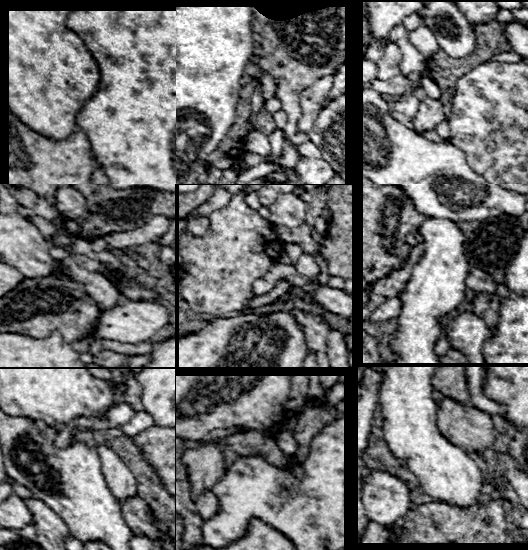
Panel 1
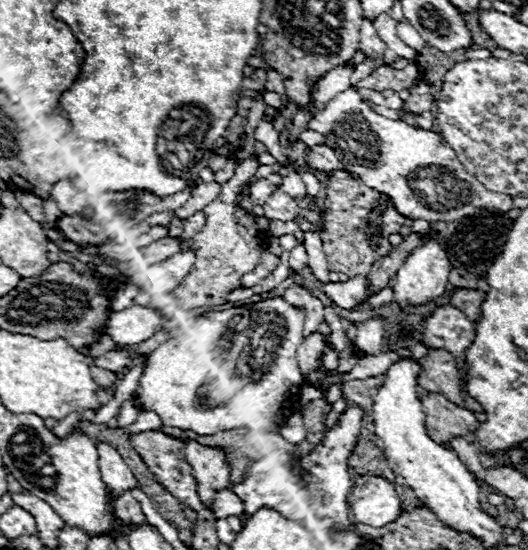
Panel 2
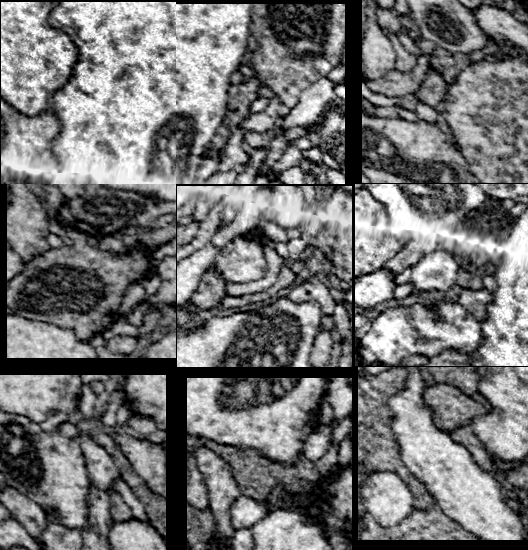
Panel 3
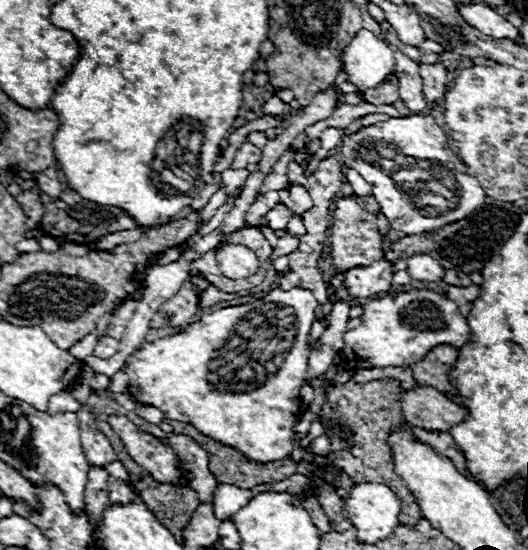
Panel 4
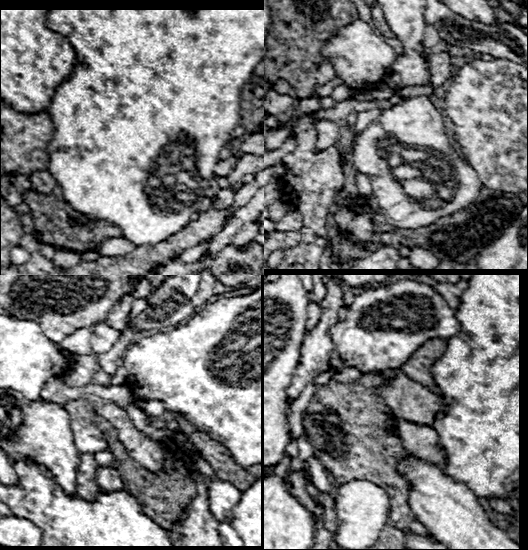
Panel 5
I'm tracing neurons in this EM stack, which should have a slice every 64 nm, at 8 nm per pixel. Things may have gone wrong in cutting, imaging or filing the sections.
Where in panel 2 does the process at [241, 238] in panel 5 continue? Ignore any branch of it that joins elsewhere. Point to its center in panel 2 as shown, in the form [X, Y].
[264, 188]

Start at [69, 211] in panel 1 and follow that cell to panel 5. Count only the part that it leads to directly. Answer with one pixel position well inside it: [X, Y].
[42, 182]

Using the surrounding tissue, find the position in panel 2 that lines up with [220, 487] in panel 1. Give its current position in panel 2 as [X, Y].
[231, 482]

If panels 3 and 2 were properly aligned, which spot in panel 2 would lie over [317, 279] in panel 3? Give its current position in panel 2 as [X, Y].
[307, 272]

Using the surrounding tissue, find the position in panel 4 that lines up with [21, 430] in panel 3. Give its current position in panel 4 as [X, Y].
[25, 420]

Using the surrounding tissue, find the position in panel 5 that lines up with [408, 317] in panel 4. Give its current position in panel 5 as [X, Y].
[399, 315]

